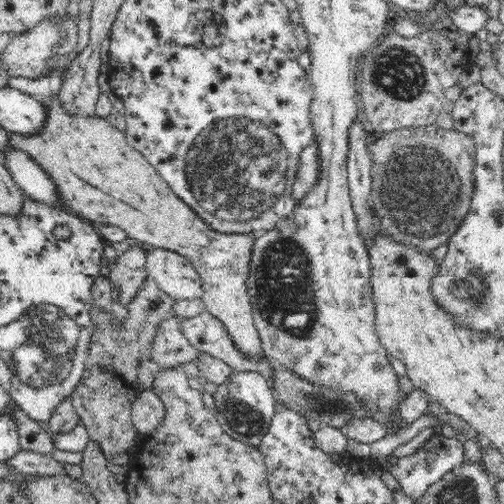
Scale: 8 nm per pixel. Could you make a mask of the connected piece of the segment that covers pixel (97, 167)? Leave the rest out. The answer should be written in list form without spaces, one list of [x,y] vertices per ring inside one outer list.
[[[59,94],[48,97],[44,112],[44,126],[36,134],[16,134],[9,130],[6,133],[10,147],[26,153],[52,179],[52,183],[56,185],[59,206],[94,224],[117,226],[124,230],[130,240],[134,238],[148,249],[163,248],[185,256],[202,279],[204,294],[201,299],[206,310],[225,327],[238,353],[246,359],[266,359],[247,289],[252,244],[257,236],[220,234],[208,228],[204,220],[200,220],[188,204],[172,192],[156,168],[145,159],[144,154],[129,144],[125,133],[111,125],[107,119],[97,115],[80,116],[76,112],[68,112],[61,105]]]

